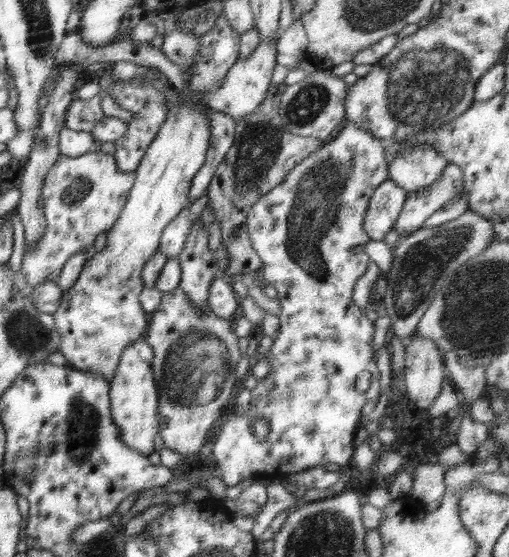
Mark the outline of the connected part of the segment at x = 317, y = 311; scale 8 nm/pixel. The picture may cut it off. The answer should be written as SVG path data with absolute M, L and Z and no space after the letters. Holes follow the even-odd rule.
M345 123L339 132L335 134L330 140L325 141L321 147L307 155L299 165L295 165L291 171L286 175L285 180L277 185L270 193L267 193L262 199L259 199L247 213L246 226L249 236L249 241L253 246L253 250L261 258L263 265L259 271L259 278L263 284L269 284L277 289L279 303L281 305L281 312L278 318L280 319L279 334L274 337L273 345L269 354L265 356L267 363L269 363L269 373L265 378L258 380L257 385L251 390L251 402L247 413L237 415L235 411L229 420L223 422L219 435L214 438L213 443L210 445L213 457L216 461L216 469L220 472L220 478L225 486L231 488L243 479L247 479L250 475L259 472L271 473L277 479L283 479L287 475L303 471L304 469L325 466L327 463L336 463L339 466L345 465L353 456L355 447L353 446L353 435L357 432L358 428L362 426L361 410L365 407L368 401L378 401L380 396L381 387L379 387L380 373L377 369L375 354L373 351L373 335L374 324L365 316L362 310L353 302L352 291L353 285L361 275L367 271L368 263L370 261L367 253L359 252L353 253L351 249L356 245L363 245L369 242L371 237L363 229L363 216L365 210L369 206L369 199L375 192L375 189L384 183L389 178L387 173L388 163L385 155L385 143L379 140L375 135L365 132L363 129L358 129L354 124ZM361 371L369 371L370 387L366 391L360 392L356 388L356 381ZM255 418L267 418L271 424L271 433L261 441L253 435L251 431L251 422Z

